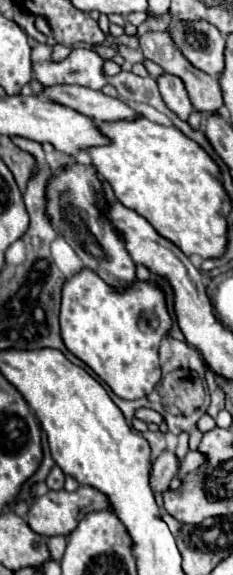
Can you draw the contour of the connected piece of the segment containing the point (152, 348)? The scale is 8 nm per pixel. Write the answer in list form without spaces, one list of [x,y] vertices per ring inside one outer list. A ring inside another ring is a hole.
[[[84,268],[76,276],[64,282],[62,308],[60,308],[60,330],[66,348],[88,364],[118,398],[136,400],[148,396],[160,380],[158,348],[162,338],[168,334],[172,320],[166,310],[164,294],[152,282],[134,282],[128,288],[114,290],[98,274]]]

